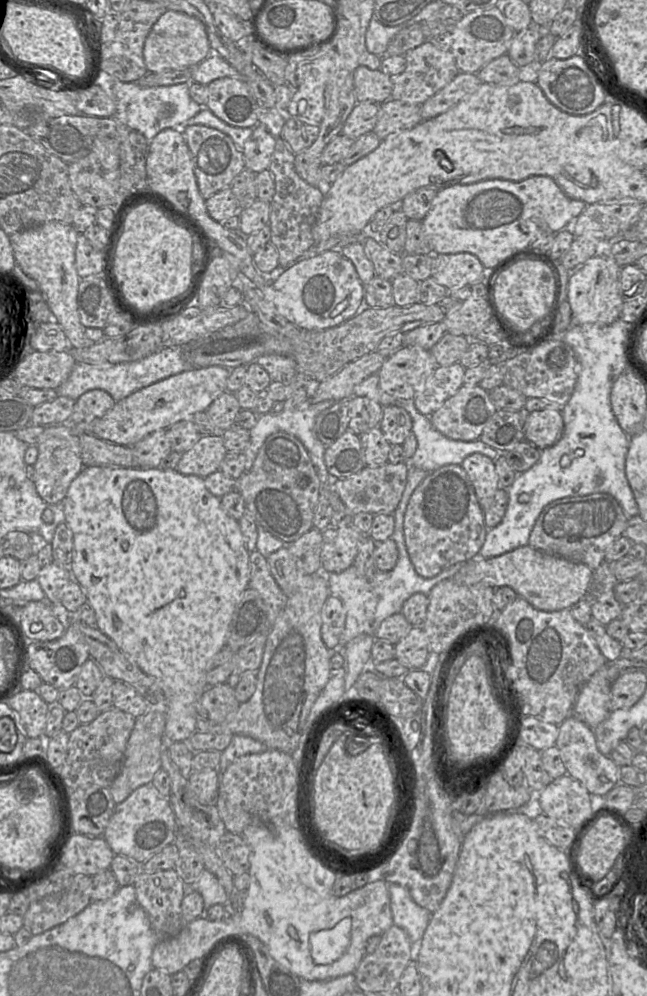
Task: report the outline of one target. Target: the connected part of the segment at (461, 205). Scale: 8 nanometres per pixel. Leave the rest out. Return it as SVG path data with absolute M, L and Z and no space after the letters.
M535 175L520 181L488 179L472 184L456 184L441 188L421 221L433 254L470 253L475 255L486 269L504 266L529 247L538 236L555 235L570 227L587 206L564 193L554 179Z

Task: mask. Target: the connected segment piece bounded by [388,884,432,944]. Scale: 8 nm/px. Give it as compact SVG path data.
M388 884L393 923L401 928L412 944L418 944L432 913L414 902L409 891L398 884Z

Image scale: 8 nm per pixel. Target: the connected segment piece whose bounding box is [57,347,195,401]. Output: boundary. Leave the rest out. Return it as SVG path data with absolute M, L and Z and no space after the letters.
M163 347L150 356L133 362L112 365L76 363L68 378L57 389L57 393L58 396L77 400L87 391L101 389L109 393L115 401L120 401L153 383L194 368L195 366L185 360L182 347Z

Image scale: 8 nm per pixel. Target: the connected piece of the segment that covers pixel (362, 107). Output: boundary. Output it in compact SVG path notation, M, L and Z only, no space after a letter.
M364 101L357 102L348 116L342 134L353 141L374 130L378 121L381 104Z

